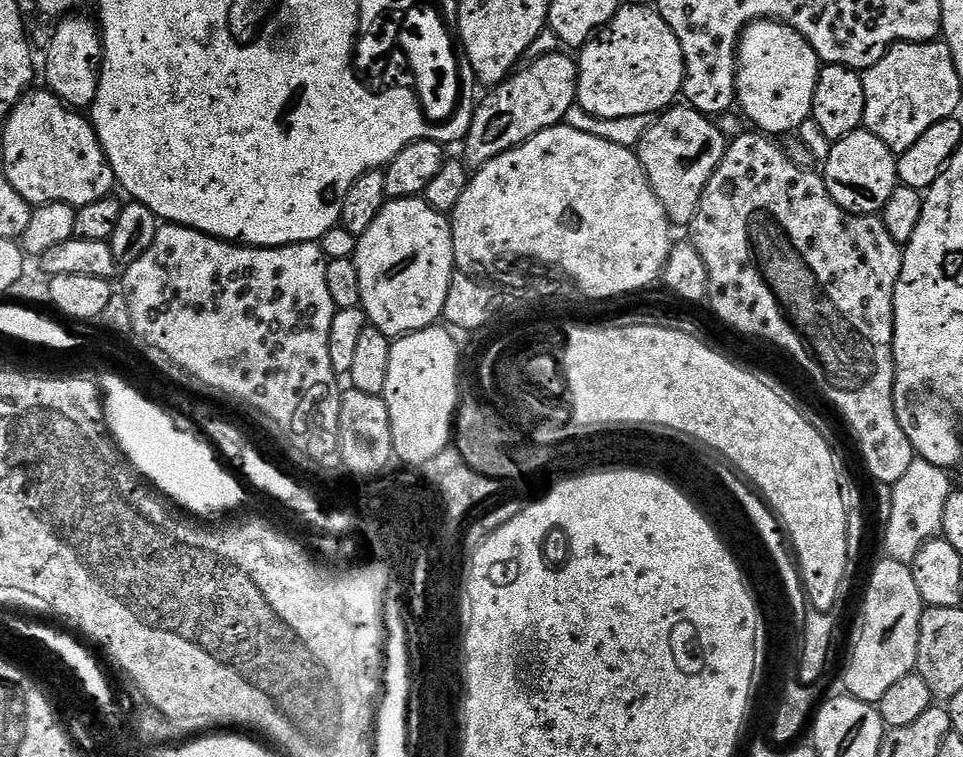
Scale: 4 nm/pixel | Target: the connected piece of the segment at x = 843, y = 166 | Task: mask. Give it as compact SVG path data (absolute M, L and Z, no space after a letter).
M861 130L846 134L846 138L835 141L828 152L828 161L822 167L822 175L826 182L826 190L830 190L830 198L842 206L842 210L854 212L858 216L874 216L883 213L886 202L890 202L890 194L898 187L896 174L897 157L883 144L873 132Z

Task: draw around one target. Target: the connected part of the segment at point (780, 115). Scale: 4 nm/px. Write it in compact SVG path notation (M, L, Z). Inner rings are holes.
M758 20L748 25L742 43L738 49L738 75L736 90L738 108L748 115L749 125L755 126L761 133L780 138L783 132L792 132L804 123L809 123L814 102L814 90L820 77L822 61L810 42L798 30L779 20Z

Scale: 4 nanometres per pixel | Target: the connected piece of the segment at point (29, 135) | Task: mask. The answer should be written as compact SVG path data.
M30 90L2 125L6 178L33 206L62 202L77 209L113 195L116 175L87 115L73 110L47 90Z

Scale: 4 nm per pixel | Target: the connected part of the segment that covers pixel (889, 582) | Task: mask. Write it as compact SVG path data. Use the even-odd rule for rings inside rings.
M881 560L864 592L864 609L860 612L860 625L852 640L852 653L844 668L843 688L847 695L874 705L879 705L881 698L902 678L913 675L920 623L926 607L924 599L918 594L918 586L914 586L911 567L897 560Z

